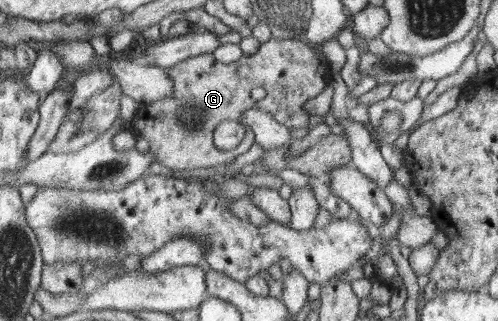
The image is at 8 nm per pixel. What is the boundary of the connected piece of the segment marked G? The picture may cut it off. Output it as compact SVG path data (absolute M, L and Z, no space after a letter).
M270 39L260 44L257 52L252 55L242 55L232 63L217 61L215 53L203 53L189 57L177 63L167 71L173 83L172 95L154 104L143 104L139 108L140 114L135 117L134 134L145 136L150 144L150 150L157 155L157 163L167 168L189 171L195 168L213 168L217 165L234 161L238 156L246 153L253 146L255 135L247 127L245 136L234 150L219 150L213 143L213 130L224 119L242 118L242 114L250 108L266 110L279 123L287 128L305 128L309 125L310 114L305 110L305 103L316 97L331 80L330 67L321 58L319 52L307 45L304 39Z

